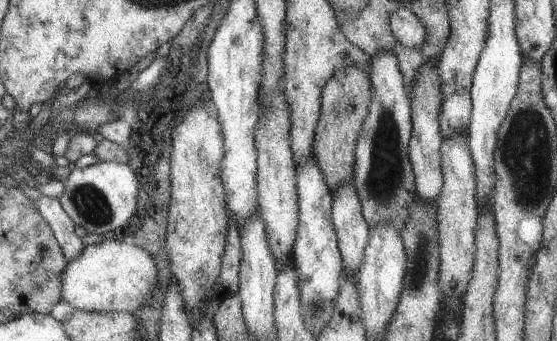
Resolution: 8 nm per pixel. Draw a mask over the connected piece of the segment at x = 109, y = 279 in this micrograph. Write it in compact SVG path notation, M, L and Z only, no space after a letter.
M103 240L96 245L82 247L78 257L66 263L60 283L60 297L72 307L86 312L127 312L132 315L149 303L149 295L156 281L152 257L142 249L122 241Z

